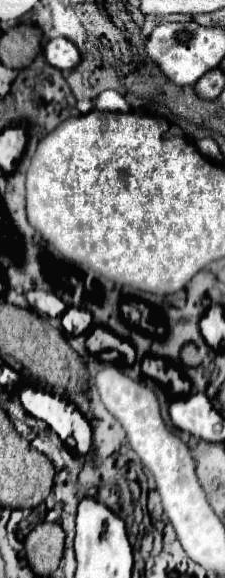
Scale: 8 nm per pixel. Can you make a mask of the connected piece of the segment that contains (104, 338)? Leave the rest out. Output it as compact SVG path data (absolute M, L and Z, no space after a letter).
M95 327L95 329L89 333L85 345L87 345L87 351L93 353L93 355L103 353L103 351L119 351L119 353L123 355L125 363L133 365L133 361L135 361L135 349L133 349L133 345L129 345L125 339L113 335L113 333L111 333L109 329L105 329L105 327Z

